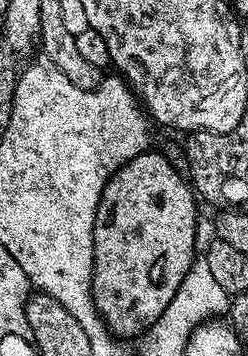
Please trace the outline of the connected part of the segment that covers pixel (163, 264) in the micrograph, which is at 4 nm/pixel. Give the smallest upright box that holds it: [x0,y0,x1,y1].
[93,151,198,338]

